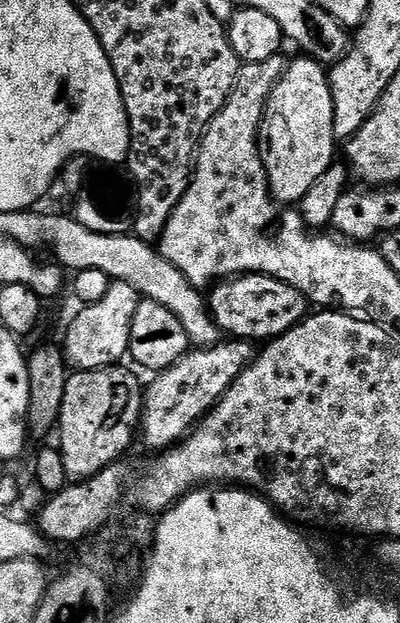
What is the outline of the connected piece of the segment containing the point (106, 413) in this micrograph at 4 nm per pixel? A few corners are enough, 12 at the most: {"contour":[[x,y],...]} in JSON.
{"contour":[[131,367],[73,371],[58,434],[69,482],[94,478],[137,439]]}

